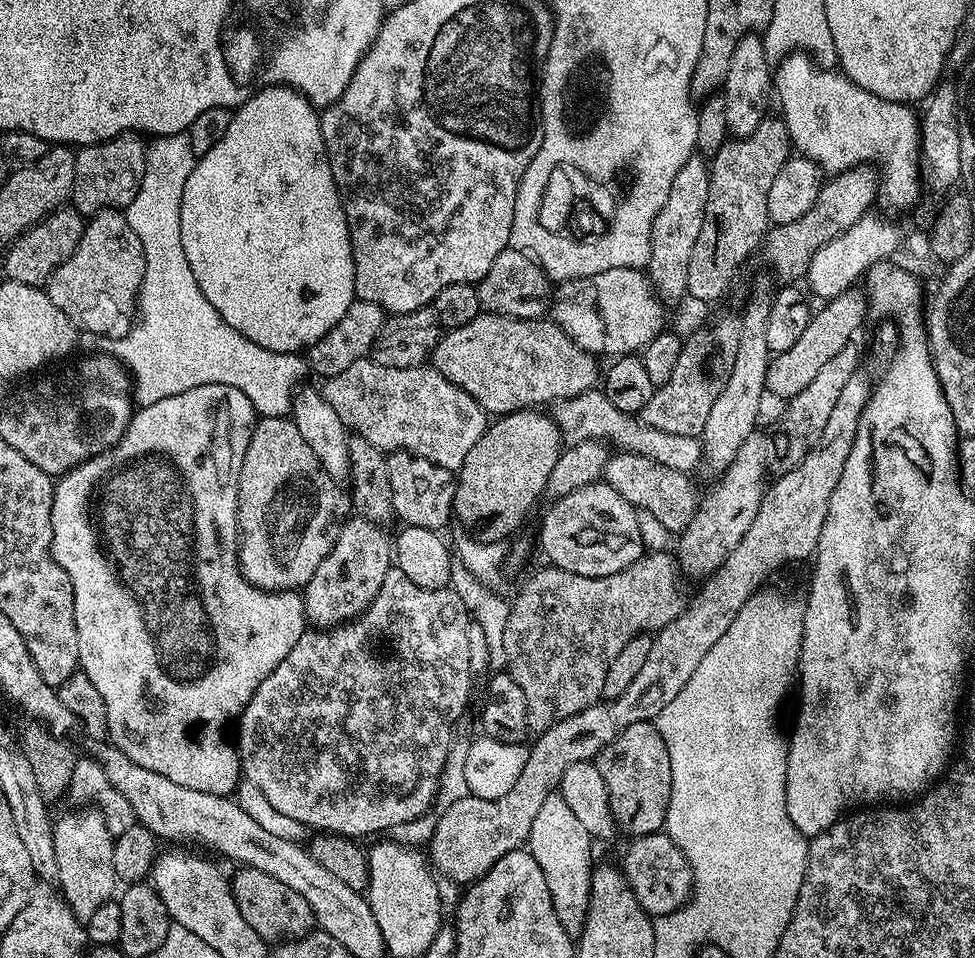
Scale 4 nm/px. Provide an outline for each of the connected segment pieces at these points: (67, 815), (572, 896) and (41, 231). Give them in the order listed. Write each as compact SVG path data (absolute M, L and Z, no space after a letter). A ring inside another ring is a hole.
M84 806L79 810L72 810L76 812L64 812L60 817L58 815L55 817L53 823L53 838L54 838L54 851L55 857L57 858L58 866L60 869L57 874L58 888L62 893L65 900L67 900L68 905L70 906L70 910L76 916L76 919L81 922L87 922L92 914L94 914L94 910L98 910L98 906L102 906L107 902L107 900L113 899L114 893L112 891L118 887L118 881L116 875L114 874L114 837L112 835L111 830L106 826L106 822L104 821L104 816L92 806Z
M553 794L546 798L546 802L542 802L542 807L538 809L538 815L534 818L534 826L530 826L526 851L532 855L534 862L538 862L538 866L542 866L546 886L550 889L550 902L554 902L554 914L558 914L558 922L573 938L579 937L581 930L584 929L590 906L590 886L594 867L592 844L594 845L594 837L586 831L582 822L578 822L578 814L570 810L563 794Z
M71 206L55 208L44 220L39 220L32 228L27 228L17 240L7 245L8 253L4 256L4 276L14 282L39 288L47 285L48 279L74 254L78 242L84 233L85 217Z

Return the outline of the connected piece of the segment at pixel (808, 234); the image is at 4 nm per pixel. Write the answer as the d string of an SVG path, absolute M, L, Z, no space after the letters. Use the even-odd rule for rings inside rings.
M859 164L844 172L837 172L825 179L818 190L818 198L814 198L814 206L802 214L802 218L794 218L789 224L775 225L764 237L762 253L764 260L784 279L784 282L796 282L805 275L818 250L826 246L838 234L850 230L860 216L869 215L872 203L876 200L876 191L881 191L882 181L879 171L871 164Z

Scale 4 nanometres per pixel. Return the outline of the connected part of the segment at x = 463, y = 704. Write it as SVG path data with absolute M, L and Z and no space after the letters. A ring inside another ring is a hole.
M389 568L382 582L382 590L378 590L374 602L370 602L365 612L360 613L355 620L338 624L334 628L306 630L302 638L298 638L294 650L290 650L290 654L286 654L286 658L282 658L282 662L278 662L273 672L254 690L250 702L238 717L238 751L243 779L258 786L258 790L266 794L266 799L276 810L294 818L294 822L302 822L305 829L332 832L336 836L364 838L360 836L370 836L382 831L385 833L394 826L429 815L431 808L428 807L431 806L432 799L437 799L440 776L452 755L453 728L459 716L466 712L468 695L472 692L474 673L470 666L469 623L470 615L466 606L452 589L446 587L426 590L415 582L410 582L410 578L406 578L400 568Z

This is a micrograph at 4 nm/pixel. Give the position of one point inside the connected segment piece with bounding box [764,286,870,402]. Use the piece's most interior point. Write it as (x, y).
(789, 372)

